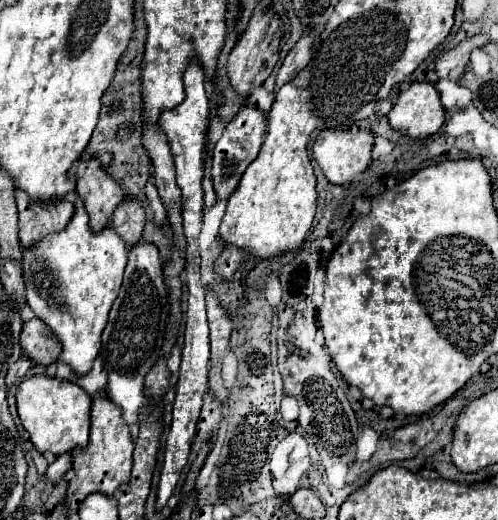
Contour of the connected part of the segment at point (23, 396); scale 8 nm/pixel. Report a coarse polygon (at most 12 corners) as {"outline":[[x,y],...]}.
{"outline":[[44,374],[16,390],[38,452],[88,444],[92,398]]}

